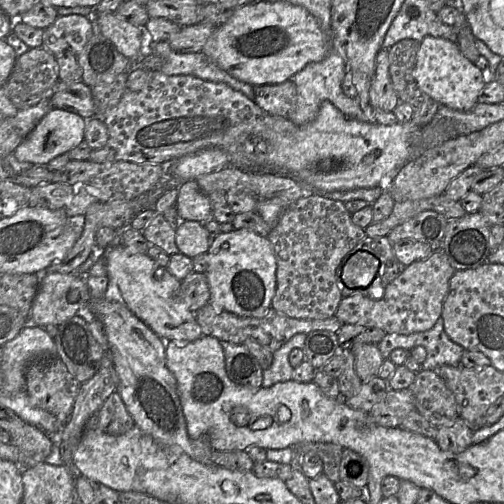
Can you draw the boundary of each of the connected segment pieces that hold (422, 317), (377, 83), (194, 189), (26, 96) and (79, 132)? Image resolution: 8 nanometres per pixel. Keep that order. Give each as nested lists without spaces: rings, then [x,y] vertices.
[[[436,250],[428,258],[404,267],[399,276],[385,287],[382,299],[362,295],[343,297],[334,316],[343,324],[379,328],[386,334],[409,335],[427,331],[441,317],[455,271],[446,254]]]
[[[381,49],[376,56],[375,73],[369,89],[369,100],[374,110],[394,112],[400,104],[389,74],[388,51]]]
[[[196,180],[180,183],[175,208],[183,221],[203,223],[212,217],[208,195],[201,190]]]
[[[30,48],[17,57],[3,86],[7,96],[18,109],[26,109],[46,97],[51,98],[58,81],[56,57],[46,48]]]
[[[53,107],[18,145],[13,154],[20,162],[46,166],[52,159],[68,153],[84,140],[86,124],[87,120],[78,114]]]

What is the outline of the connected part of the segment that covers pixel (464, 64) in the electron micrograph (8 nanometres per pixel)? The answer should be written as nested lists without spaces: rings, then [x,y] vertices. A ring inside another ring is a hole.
[[[426,36],[420,44],[414,78],[428,99],[463,112],[470,111],[478,103],[478,97],[486,86],[482,70],[461,53],[456,42],[434,36]]]

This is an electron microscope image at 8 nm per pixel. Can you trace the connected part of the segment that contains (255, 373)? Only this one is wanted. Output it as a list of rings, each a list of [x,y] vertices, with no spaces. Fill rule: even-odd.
[[[221,342],[228,377],[236,384],[249,388],[262,387],[263,369],[243,344]]]

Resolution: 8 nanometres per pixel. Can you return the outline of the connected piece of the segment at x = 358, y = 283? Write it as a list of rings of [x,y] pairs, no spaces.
[[[371,253],[352,254],[342,268],[341,279],[351,289],[367,288],[376,278],[380,261]]]

